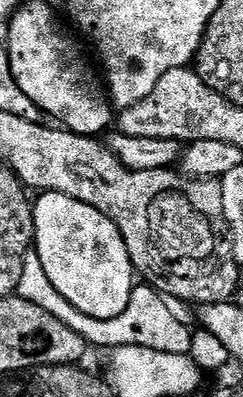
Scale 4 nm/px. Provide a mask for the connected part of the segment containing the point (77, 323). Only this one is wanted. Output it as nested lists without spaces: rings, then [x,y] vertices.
[[[33,248],[26,254],[17,295],[28,300],[28,302],[37,304],[37,306],[58,318],[68,328],[82,335],[93,347],[106,346],[105,348],[111,350],[118,346],[144,346],[146,349],[159,350],[163,353],[178,354],[179,356],[189,355],[192,351],[193,333],[191,329],[181,324],[167,309],[162,294],[157,289],[148,284],[141,285],[138,284],[133,287],[130,302],[122,314],[106,320],[91,318],[88,314],[83,314],[76,306],[71,306],[62,294],[58,294],[58,290],[54,289],[54,284],[50,282],[46,270],[42,267],[42,260]]]

